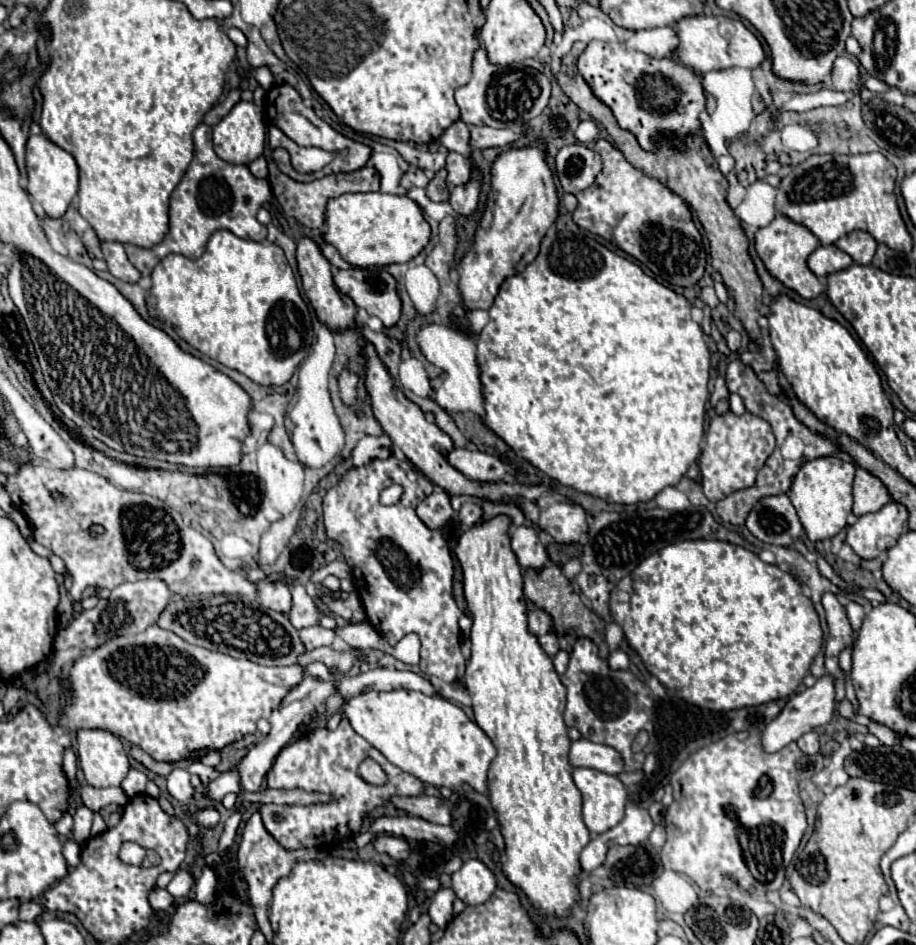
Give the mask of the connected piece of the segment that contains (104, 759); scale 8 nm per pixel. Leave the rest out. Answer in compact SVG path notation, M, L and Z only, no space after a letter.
M82 728L76 732L82 772L90 786L120 786L130 770L128 754L116 734L102 728Z

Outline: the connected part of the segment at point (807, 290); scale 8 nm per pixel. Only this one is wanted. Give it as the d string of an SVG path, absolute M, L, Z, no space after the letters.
M776 216L768 226L756 232L756 252L766 264L766 268L770 270L770 274L776 276L784 286L798 292L802 298L816 298L818 294L824 292L824 286L820 284L820 280L812 274L812 270L806 264L808 256L818 246L820 246L820 240L806 226L792 222L786 216Z

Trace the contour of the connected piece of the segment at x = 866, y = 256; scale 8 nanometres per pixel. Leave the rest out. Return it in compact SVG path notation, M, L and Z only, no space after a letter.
M854 230L846 236L842 236L836 242L836 246L840 250L844 250L846 254L850 254L856 264L870 264L872 256L876 252L876 240L864 230Z

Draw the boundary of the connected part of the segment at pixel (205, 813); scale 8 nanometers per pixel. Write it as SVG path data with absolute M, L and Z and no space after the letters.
M210 808L210 810L198 810L196 818L198 818L200 824L204 824L208 828L214 828L218 824L218 820L220 820L220 816L218 816L218 812L214 808Z

